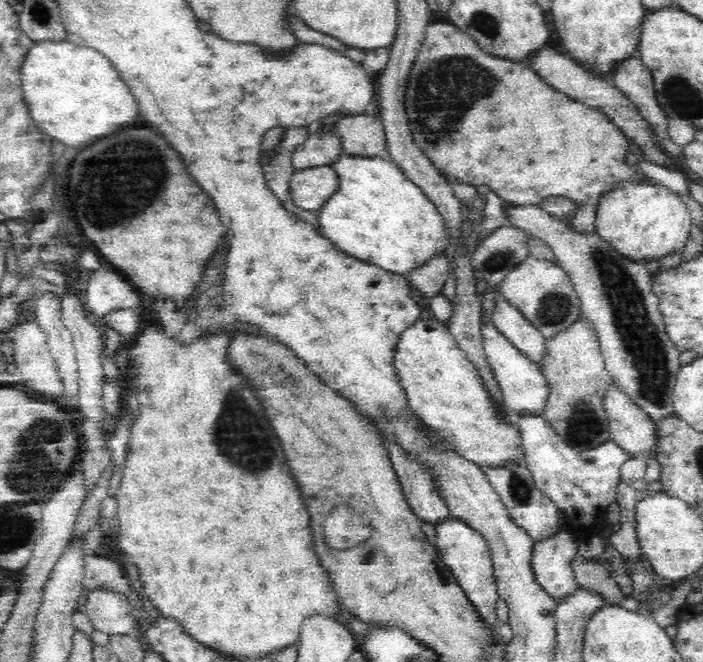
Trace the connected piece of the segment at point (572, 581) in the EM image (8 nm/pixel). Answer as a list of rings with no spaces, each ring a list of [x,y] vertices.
[[[564,528],[550,539],[535,542],[531,564],[537,584],[558,604],[582,590],[574,573],[578,547]]]

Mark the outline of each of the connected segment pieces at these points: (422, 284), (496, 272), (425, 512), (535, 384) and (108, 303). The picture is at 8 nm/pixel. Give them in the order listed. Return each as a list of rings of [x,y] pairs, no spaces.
[[[442,255],[440,259],[434,259],[424,267],[415,268],[407,277],[411,285],[420,292],[420,296],[430,302],[444,290],[448,276],[448,260]]]
[[[502,226],[493,232],[481,247],[477,248],[475,255],[470,263],[475,271],[478,281],[484,281],[488,286],[501,284],[503,278],[514,270],[520,263],[524,263],[529,258],[533,250],[532,242],[534,240],[532,233],[515,226]]]
[[[392,446],[388,448],[388,452],[392,473],[411,512],[423,524],[442,526],[451,515],[442,499],[434,494],[434,487],[430,486],[430,479],[423,474],[422,467],[418,467],[418,463],[410,462],[400,447]]]
[[[492,323],[486,325],[483,334],[483,358],[490,374],[494,377],[498,394],[502,395],[502,407],[517,418],[522,415],[543,417],[548,396],[546,377],[542,374],[538,363],[530,360],[524,352],[510,344],[502,333],[494,330]]]
[[[101,266],[87,274],[85,312],[88,317],[97,321],[110,310],[116,308],[137,311],[142,306],[143,298],[133,284],[122,272],[110,266]]]

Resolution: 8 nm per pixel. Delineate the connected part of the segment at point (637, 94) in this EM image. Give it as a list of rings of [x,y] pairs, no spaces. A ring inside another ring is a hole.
[[[634,57],[626,60],[626,64],[618,68],[612,83],[639,109],[665,151],[674,159],[681,158],[683,146],[676,144],[669,135],[671,118],[660,107],[654,77],[641,59]]]

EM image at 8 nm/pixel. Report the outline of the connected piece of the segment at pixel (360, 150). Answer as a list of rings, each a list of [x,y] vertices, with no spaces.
[[[376,111],[373,114],[339,116],[335,123],[341,131],[344,155],[388,158],[382,119]]]

